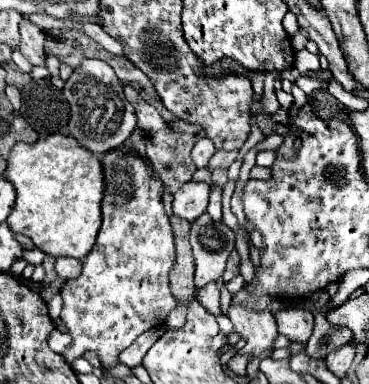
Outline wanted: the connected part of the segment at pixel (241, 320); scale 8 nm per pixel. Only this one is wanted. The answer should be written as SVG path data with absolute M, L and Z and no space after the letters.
M232 302L228 308L228 318L234 324L234 330L242 336L244 346L238 354L250 352L252 356L262 354L264 350L274 346L274 338L278 334L276 320L270 310L252 310L244 304Z

